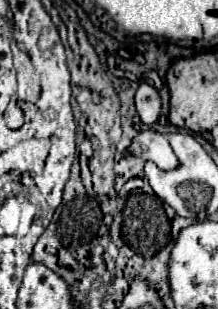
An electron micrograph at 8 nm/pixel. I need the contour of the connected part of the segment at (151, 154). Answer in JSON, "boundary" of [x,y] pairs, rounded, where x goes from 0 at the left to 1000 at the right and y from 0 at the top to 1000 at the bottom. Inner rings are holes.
{"boundary":[[[670,417],[670,424],[642,424],[615,450],[606,450],[606,469],[596,469],[596,489],[615,502],[642,502],[651,515],[670,521],[706,521],[734,547],[752,553],[780,553],[780,547],[807,547],[826,540],[771,450],[706,424],[706,417]]]}

